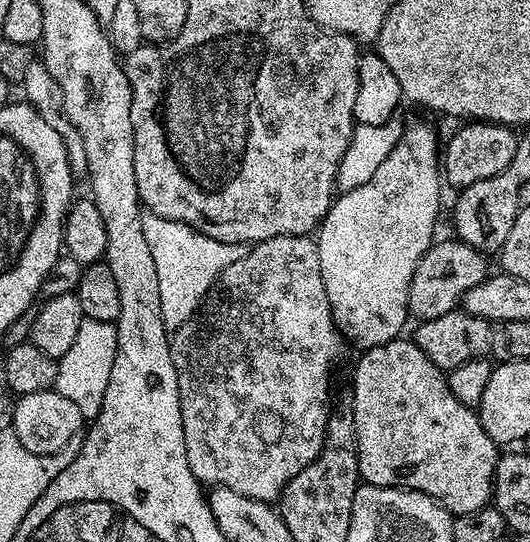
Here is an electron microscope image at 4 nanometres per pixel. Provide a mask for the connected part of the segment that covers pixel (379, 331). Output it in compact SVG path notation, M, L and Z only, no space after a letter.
M422 121L416 122L415 125L407 124L403 128L402 137L396 143L396 147L392 147L392 155L388 155L388 159L384 159L384 163L380 163L380 167L376 167L376 175L372 175L372 179L368 179L368 183L335 196L330 210L326 213L326 218L318 226L316 240L320 255L320 275L324 279L324 291L328 291L328 303L334 316L334 324L338 326L339 333L349 344L351 341L352 344L359 345L359 350L365 351L395 340L401 334L398 332L405 327L406 321L408 322L406 304L408 303L412 275L416 271L419 259L430 250L431 245L435 244L434 228L438 225L438 212L442 209L442 189L444 190L443 182L440 180L440 141L438 145L438 137L434 134L433 127L425 125Z

